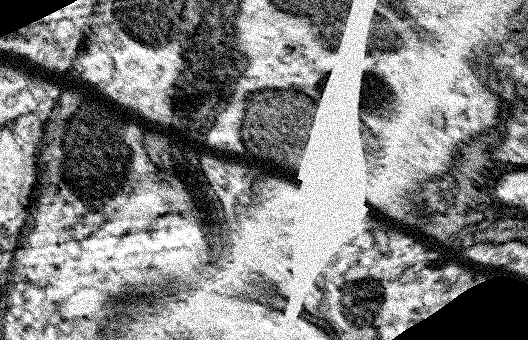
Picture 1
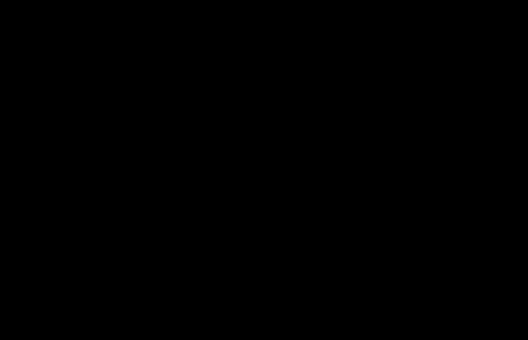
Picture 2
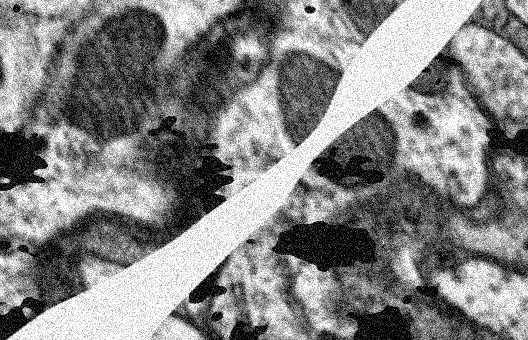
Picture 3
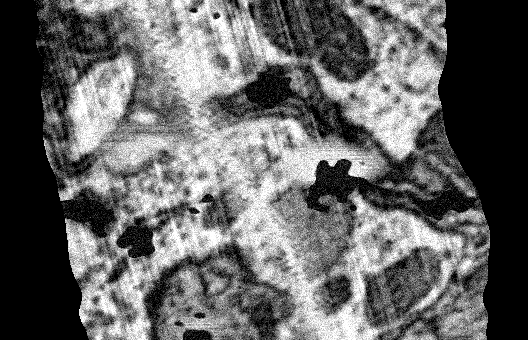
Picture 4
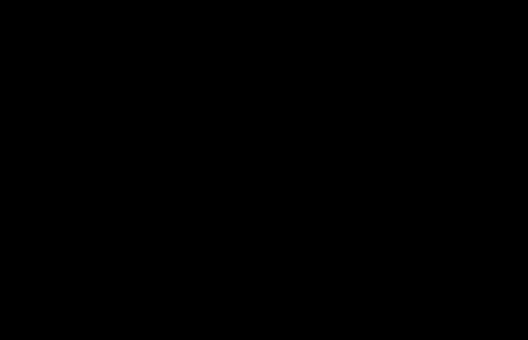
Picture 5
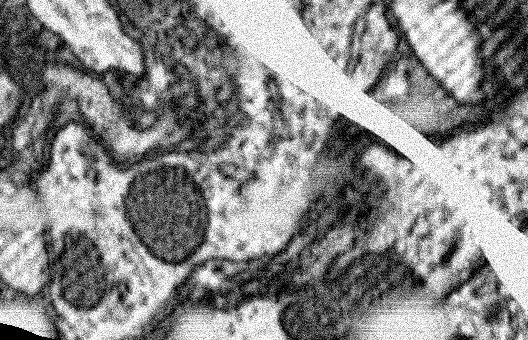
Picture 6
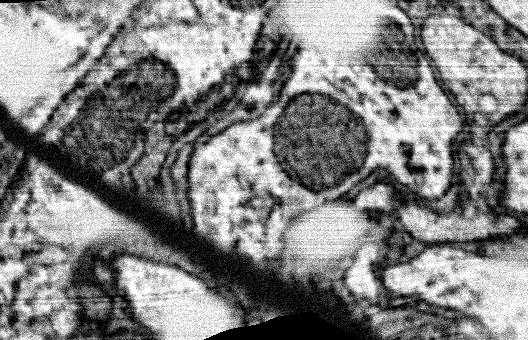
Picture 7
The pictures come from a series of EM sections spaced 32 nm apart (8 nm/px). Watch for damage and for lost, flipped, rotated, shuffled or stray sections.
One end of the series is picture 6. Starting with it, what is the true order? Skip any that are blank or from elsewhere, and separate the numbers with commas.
6, 7, 3, 4, 1

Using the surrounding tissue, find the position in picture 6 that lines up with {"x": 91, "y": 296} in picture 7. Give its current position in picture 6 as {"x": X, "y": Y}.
{"x": 506, "y": 70}

